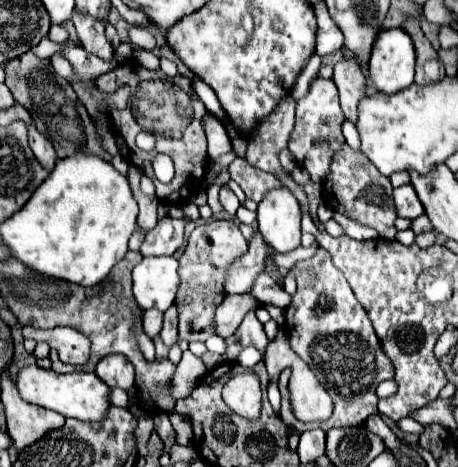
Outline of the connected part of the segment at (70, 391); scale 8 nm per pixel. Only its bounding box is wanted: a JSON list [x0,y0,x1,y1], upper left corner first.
[17,366,111,422]

